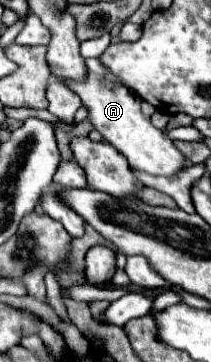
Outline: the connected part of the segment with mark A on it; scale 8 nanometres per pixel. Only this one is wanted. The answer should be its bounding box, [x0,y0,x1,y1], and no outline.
[57,75,185,177]

